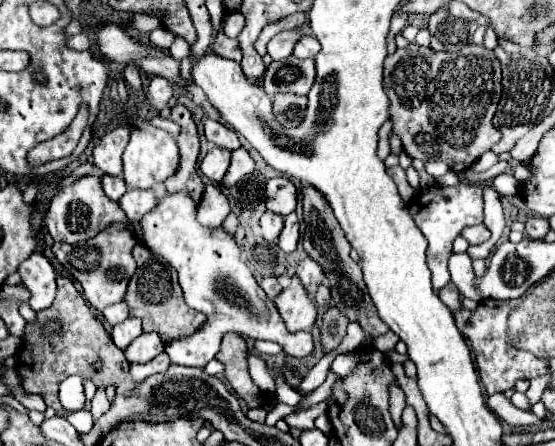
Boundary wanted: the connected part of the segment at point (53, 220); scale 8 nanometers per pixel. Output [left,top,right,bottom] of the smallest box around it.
[46,176,134,244]

